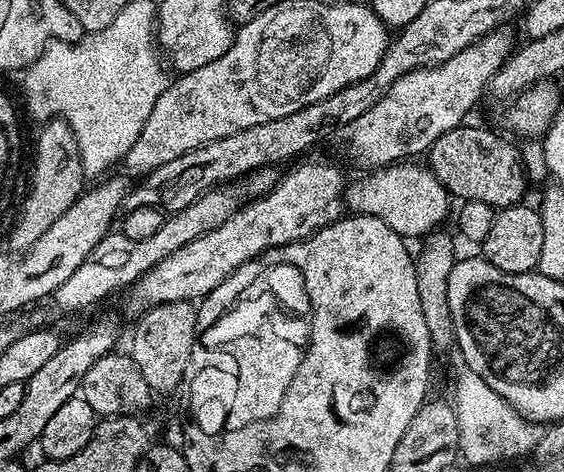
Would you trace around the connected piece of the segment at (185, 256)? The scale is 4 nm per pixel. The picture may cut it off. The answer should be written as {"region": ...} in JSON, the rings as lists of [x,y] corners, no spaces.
{"region":[[[301,162],[295,170],[283,173],[265,196],[243,204],[220,228],[212,228],[212,232],[184,244],[184,248],[176,248],[172,256],[164,256],[160,264],[144,272],[128,290],[134,316],[141,316],[160,304],[201,300],[216,284],[232,276],[240,264],[261,259],[264,251],[277,246],[301,242],[318,227],[343,217],[348,178],[342,175],[341,168],[330,162]]]}

